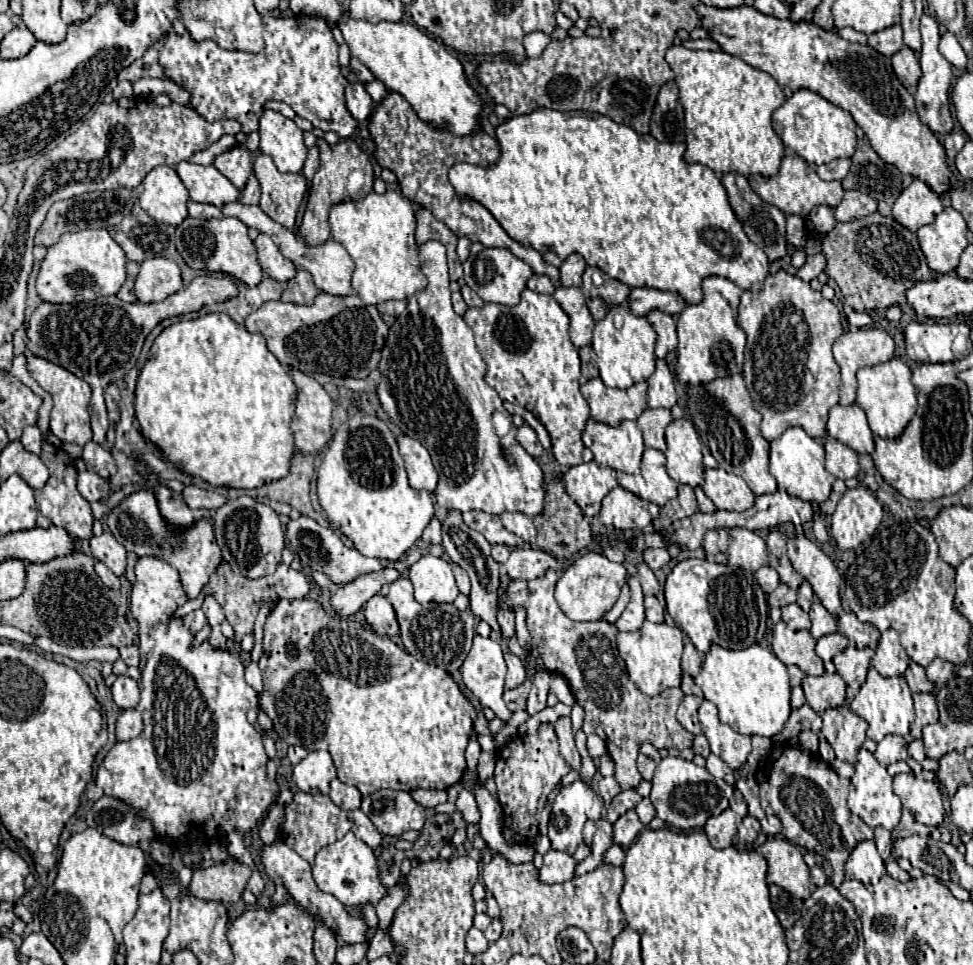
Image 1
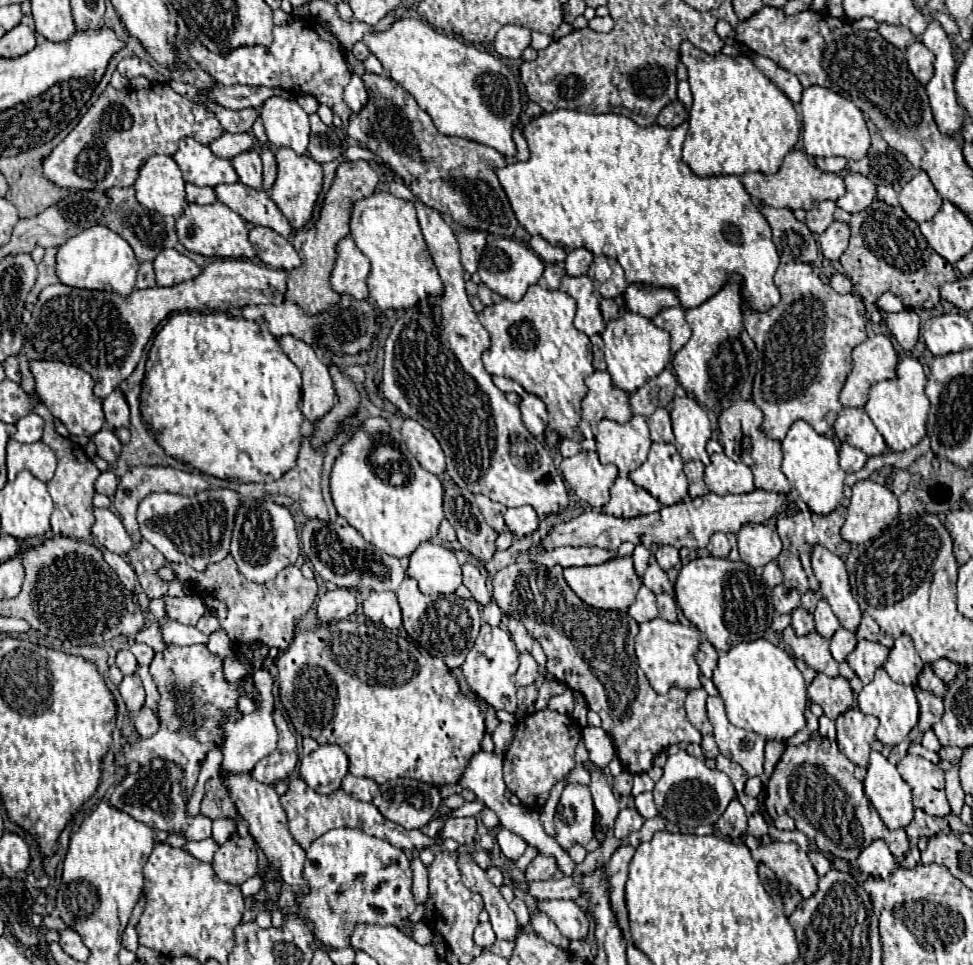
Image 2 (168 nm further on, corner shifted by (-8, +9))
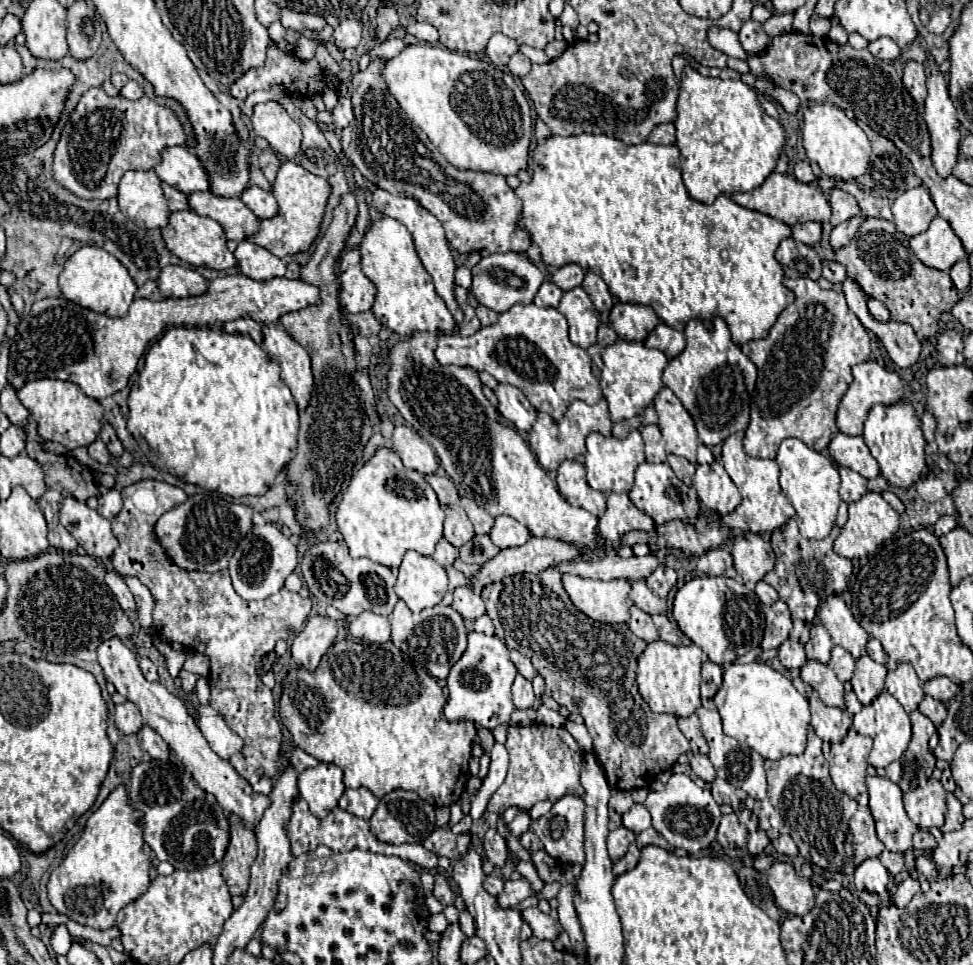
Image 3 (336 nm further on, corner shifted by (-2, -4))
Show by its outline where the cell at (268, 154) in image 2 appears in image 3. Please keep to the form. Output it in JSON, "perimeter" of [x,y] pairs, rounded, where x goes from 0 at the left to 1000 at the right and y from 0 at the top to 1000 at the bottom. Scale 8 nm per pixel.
{"perimeter":[[[272,154],[268,161],[266,161],[266,173],[268,177],[272,179],[272,183],[276,185],[276,190],[283,188],[283,181],[285,181],[285,175],[289,171],[289,165],[285,163],[285,159],[281,154]]]}

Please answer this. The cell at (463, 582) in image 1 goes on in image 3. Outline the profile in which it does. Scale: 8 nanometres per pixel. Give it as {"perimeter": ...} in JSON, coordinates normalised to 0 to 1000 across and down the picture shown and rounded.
{"perimeter":[[[470,608],[466,612],[466,625],[464,629],[478,641],[478,644],[488,644],[498,635],[496,621],[492,615],[488,615],[484,608]]]}

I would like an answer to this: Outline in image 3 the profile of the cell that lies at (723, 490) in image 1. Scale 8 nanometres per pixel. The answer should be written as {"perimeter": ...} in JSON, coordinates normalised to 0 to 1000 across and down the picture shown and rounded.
{"perimeter":[[[737,478],[731,482],[716,482],[712,505],[716,507],[720,521],[739,534],[749,534],[762,521],[755,501],[751,501],[751,494]]]}

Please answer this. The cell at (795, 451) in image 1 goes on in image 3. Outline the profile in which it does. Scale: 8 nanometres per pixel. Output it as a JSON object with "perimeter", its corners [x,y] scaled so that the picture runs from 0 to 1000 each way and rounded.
{"perimeter":[[[805,455],[799,467],[799,482],[803,486],[803,507],[811,521],[817,525],[821,536],[821,550],[829,559],[848,559],[858,544],[858,534],[864,521],[862,515],[862,488],[854,480],[854,476],[846,469],[831,465],[821,455]]]}

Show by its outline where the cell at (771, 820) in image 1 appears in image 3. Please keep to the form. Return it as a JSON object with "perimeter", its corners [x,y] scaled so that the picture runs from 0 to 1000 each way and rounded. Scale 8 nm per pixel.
{"perimeter":[[[803,865],[801,869],[797,869],[797,872],[794,872],[794,878],[797,878],[799,884],[803,884],[803,886],[807,886],[807,888],[811,888],[811,890],[817,890],[817,888],[821,886],[819,876],[815,874],[815,869],[813,869],[811,865]]]}

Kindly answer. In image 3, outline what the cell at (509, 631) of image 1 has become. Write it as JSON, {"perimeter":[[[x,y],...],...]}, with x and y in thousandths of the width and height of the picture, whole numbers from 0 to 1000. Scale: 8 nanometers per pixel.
{"perimeter":[[[525,675],[525,685],[527,685],[527,689],[531,691],[531,695],[533,695],[540,704],[548,706],[548,702],[552,699],[552,695],[550,695],[550,691],[546,689],[546,685],[544,685],[540,679],[535,679],[533,675]]]}

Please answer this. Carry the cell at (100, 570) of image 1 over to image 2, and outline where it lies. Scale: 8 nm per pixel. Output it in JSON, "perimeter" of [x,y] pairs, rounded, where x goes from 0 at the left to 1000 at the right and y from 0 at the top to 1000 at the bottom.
{"perimeter":[[[106,570],[106,576],[108,576],[108,582],[120,593],[120,597],[122,597],[122,601],[128,605],[128,609],[131,609],[131,611],[137,611],[139,605],[141,605],[141,595],[139,595],[139,591],[135,589],[135,584],[133,584],[126,576],[116,574],[116,572],[112,572],[112,570]]]}

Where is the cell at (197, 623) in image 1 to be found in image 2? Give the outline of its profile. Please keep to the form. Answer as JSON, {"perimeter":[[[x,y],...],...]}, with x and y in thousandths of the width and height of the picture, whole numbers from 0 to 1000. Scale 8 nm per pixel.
{"perimeter":[[[188,618],[188,620],[172,620],[172,636],[182,642],[184,647],[192,647],[192,649],[200,649],[205,645],[205,640],[211,636],[213,628],[207,620],[202,618]]]}

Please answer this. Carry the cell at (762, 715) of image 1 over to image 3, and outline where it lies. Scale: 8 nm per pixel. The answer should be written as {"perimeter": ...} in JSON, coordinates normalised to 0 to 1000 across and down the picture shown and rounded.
{"perimeter":[[[753,687],[745,691],[743,710],[733,726],[743,745],[743,758],[762,770],[768,770],[782,784],[803,787],[807,782],[823,782],[827,778],[831,726],[807,699],[792,693],[788,687]]]}

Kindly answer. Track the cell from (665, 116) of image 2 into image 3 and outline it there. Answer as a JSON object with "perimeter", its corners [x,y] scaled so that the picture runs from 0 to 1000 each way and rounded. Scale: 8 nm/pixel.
{"perimeter":[[[679,127],[677,132],[673,132],[673,136],[669,136],[665,146],[673,148],[673,150],[692,150],[694,148],[694,130]]]}

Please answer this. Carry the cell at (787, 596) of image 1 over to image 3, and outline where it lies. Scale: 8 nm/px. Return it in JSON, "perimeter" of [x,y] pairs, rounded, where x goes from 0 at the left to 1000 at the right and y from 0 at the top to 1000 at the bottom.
{"perimeter":[[[805,623],[794,625],[788,633],[786,633],[786,656],[784,656],[784,664],[782,664],[782,673],[801,673],[805,664],[809,664],[811,656],[813,656],[813,637],[811,631]]]}

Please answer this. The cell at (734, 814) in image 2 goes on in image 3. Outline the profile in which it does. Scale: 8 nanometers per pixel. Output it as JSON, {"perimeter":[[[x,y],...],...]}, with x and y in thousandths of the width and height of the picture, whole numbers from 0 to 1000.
{"perimeter":[[[755,842],[743,845],[737,872],[741,874],[743,880],[764,880],[764,878],[768,878],[768,857],[764,853],[760,853]]]}

